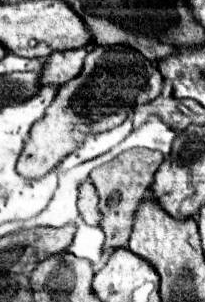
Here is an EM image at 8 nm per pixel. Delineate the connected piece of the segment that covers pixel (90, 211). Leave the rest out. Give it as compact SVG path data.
M85 181L79 189L79 213L85 219L85 223L93 225L93 227L101 225L101 211L97 207L97 203L99 203L99 197L97 197L93 183Z

